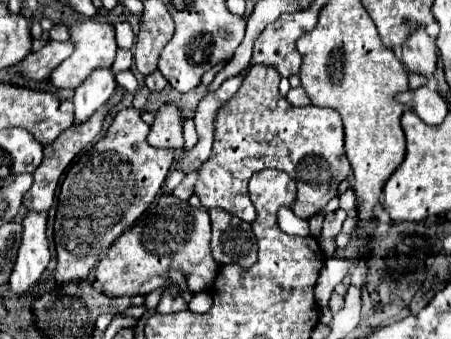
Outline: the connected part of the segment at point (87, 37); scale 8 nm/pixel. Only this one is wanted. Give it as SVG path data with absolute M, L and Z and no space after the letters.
M68 18L68 20L58 20L58 24L68 22L68 30L70 30L70 42L74 44L74 52L62 62L58 64L52 74L48 76L48 80L52 82L52 86L56 88L78 88L96 68L102 66L110 66L114 62L116 56L116 38L114 38L114 28L108 22L98 22L98 20L86 20L86 18Z

